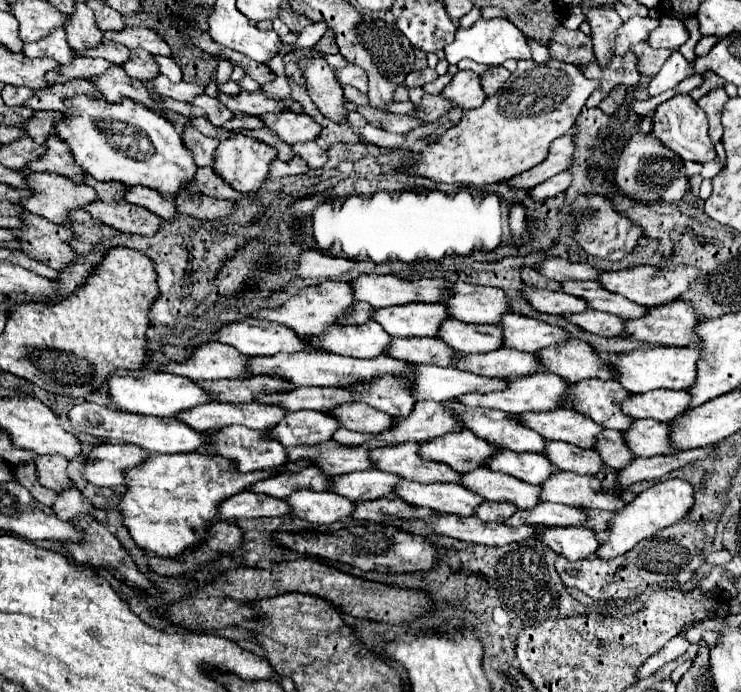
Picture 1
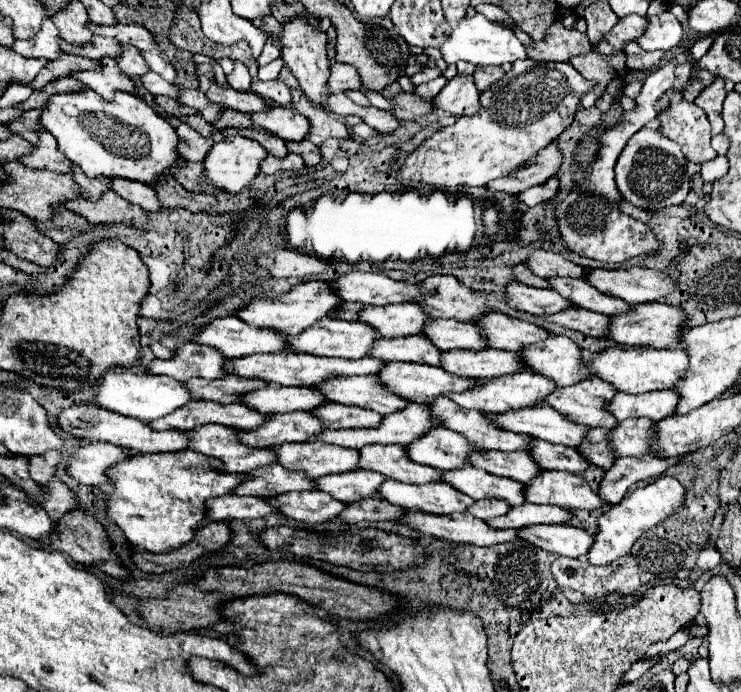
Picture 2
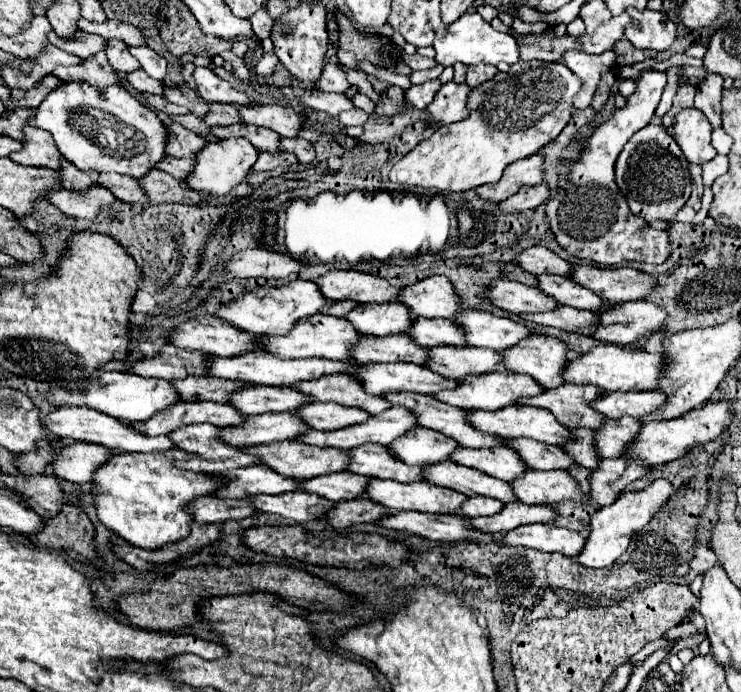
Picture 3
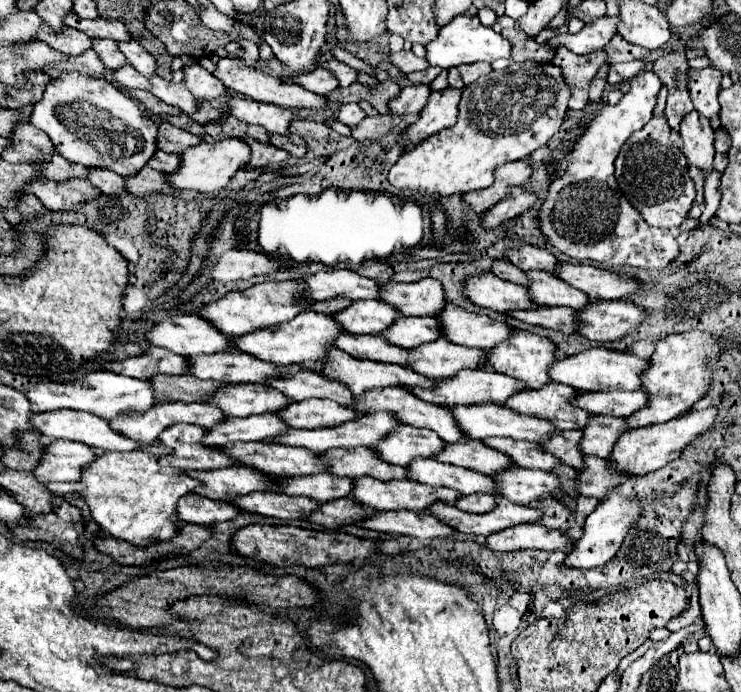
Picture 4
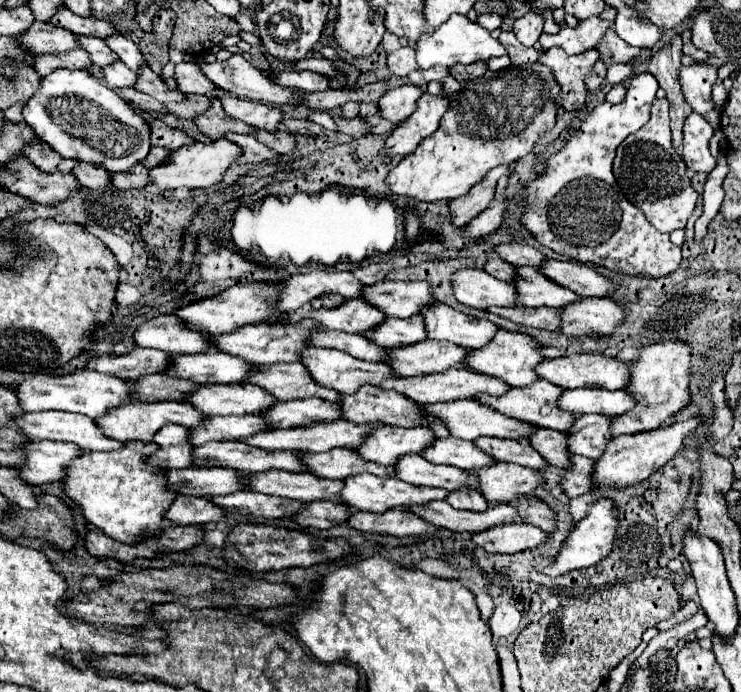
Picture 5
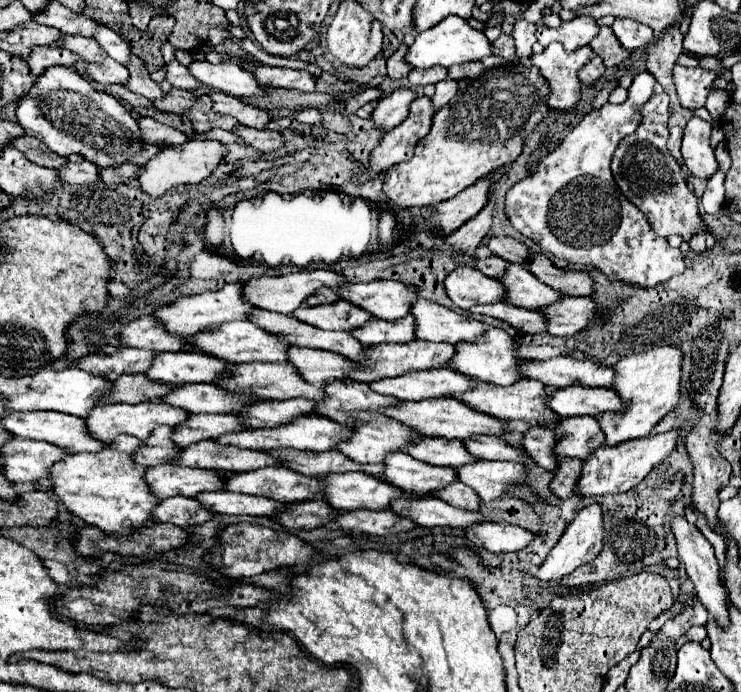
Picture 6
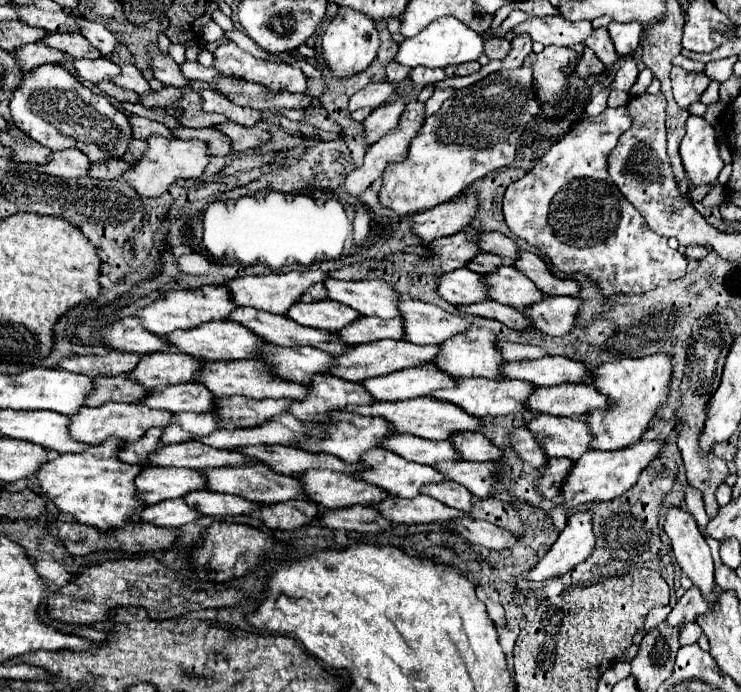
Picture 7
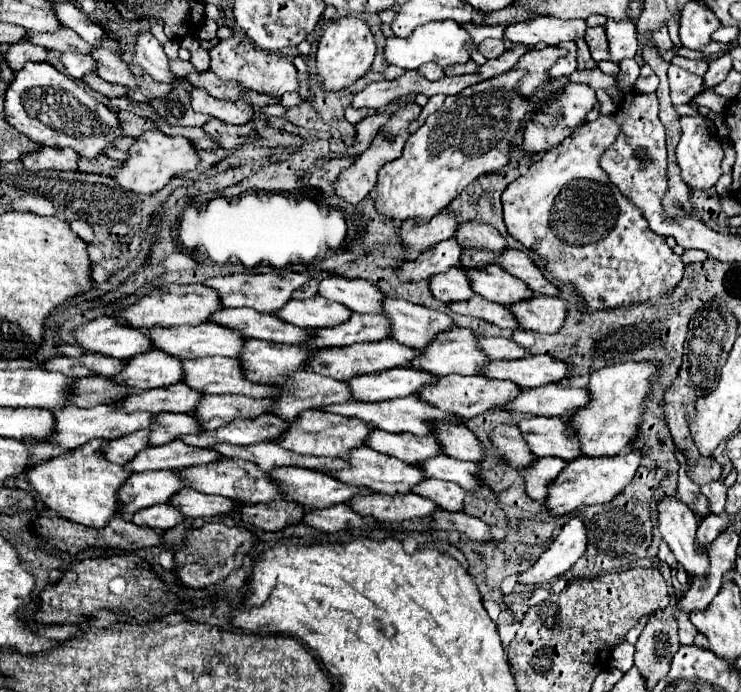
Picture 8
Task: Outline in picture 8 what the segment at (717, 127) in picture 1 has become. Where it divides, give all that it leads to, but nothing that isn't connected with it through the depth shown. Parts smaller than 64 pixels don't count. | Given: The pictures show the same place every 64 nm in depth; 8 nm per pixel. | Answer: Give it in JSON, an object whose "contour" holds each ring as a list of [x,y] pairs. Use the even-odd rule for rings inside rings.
{"contour":[[[674,64],[668,68],[668,82],[670,82],[670,98],[672,104],[688,104],[700,92],[704,80],[692,72],[686,72]]]}

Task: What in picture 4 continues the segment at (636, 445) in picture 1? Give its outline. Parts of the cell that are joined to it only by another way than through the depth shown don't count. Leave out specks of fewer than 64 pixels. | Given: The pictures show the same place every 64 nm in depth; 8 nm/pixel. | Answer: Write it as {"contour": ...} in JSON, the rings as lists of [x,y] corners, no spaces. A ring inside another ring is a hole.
{"contour":[[[592,416],[582,428],[578,448],[586,456],[608,458],[608,452],[612,452],[612,444],[616,442],[616,436],[620,436],[620,432],[624,432],[624,418]]]}

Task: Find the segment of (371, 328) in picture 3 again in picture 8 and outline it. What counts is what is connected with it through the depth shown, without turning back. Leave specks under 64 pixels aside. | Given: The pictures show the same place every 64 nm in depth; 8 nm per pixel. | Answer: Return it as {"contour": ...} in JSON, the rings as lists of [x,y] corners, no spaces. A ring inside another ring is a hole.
{"contour":[[[320,296],[302,300],[290,298],[280,310],[274,312],[274,316],[278,316],[288,324],[296,324],[308,330],[308,328],[328,328],[334,324],[342,324],[344,320],[348,320],[350,310]]]}

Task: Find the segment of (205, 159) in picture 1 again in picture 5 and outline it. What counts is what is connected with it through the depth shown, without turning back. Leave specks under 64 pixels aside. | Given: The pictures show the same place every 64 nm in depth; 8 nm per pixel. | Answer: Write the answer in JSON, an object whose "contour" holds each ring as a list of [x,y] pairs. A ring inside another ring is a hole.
{"contour":[[[150,120],[150,144],[152,146],[162,146],[166,150],[176,150],[184,144],[192,144],[194,140],[188,140],[188,134],[178,130],[178,128],[170,128],[160,120]]]}

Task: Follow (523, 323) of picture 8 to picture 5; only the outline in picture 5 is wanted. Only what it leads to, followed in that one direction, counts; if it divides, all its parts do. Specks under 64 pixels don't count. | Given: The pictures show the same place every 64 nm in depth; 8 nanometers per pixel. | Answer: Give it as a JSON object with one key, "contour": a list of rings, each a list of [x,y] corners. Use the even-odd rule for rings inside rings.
{"contour":[[[578,298],[576,302],[560,308],[560,332],[566,336],[602,336],[610,334],[624,312],[608,298]]]}

